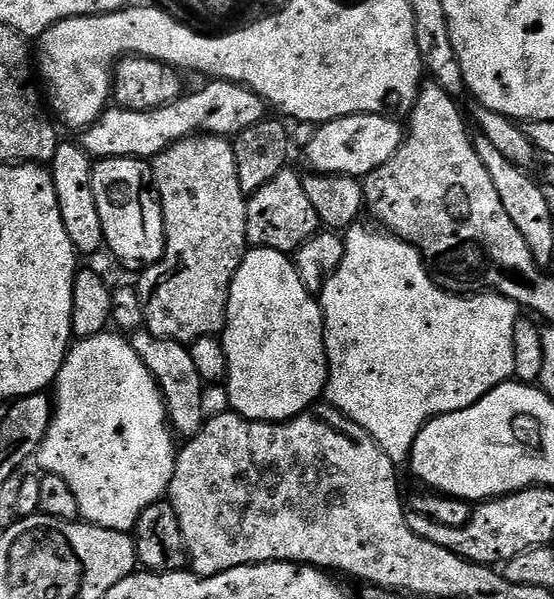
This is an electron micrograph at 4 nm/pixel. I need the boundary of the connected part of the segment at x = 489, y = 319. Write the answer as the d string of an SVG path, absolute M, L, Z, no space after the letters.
M356 223L346 230L343 237L345 255L341 259L341 267L333 271L333 275L325 283L322 293L317 300L323 309L323 342L327 348L327 387L326 400L331 400L335 409L340 409L356 430L367 433L379 444L379 450L396 463L406 462L411 456L411 448L420 431L430 423L434 417L440 417L453 411L461 411L465 407L473 407L477 399L481 399L489 391L497 386L504 385L515 376L515 364L513 363L513 324L507 321L507 309L509 302L499 293L484 291L470 295L449 293L442 285L438 284L429 272L423 256L418 253L407 241L387 231L378 228L370 229L364 223Z

